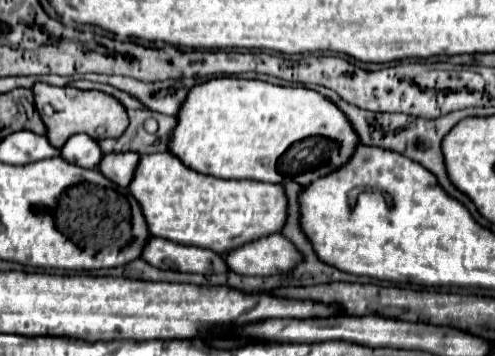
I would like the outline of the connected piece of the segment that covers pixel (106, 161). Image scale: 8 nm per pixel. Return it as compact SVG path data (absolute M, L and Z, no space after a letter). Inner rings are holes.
M105 153L97 169L105 177L109 177L109 181L113 181L115 185L127 187L129 181L133 179L137 161L139 161L137 153Z

